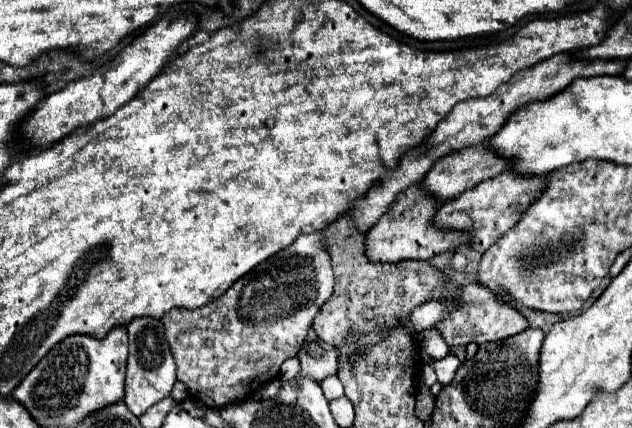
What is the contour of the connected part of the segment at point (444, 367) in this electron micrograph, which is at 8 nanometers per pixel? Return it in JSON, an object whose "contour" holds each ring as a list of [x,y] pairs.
{"contour":[[[447,354],[445,358],[437,360],[435,362],[435,372],[437,372],[437,380],[445,386],[445,384],[451,384],[453,376],[455,376],[455,370],[459,366],[459,358],[455,354]]]}

